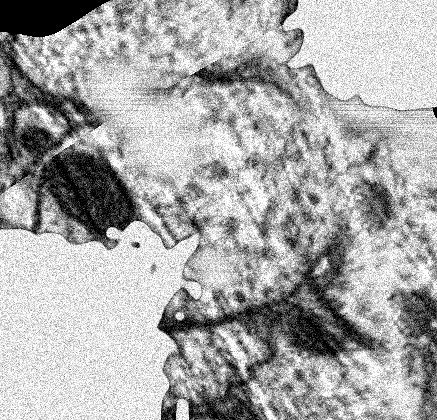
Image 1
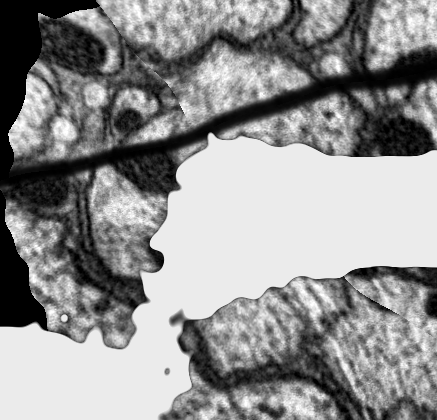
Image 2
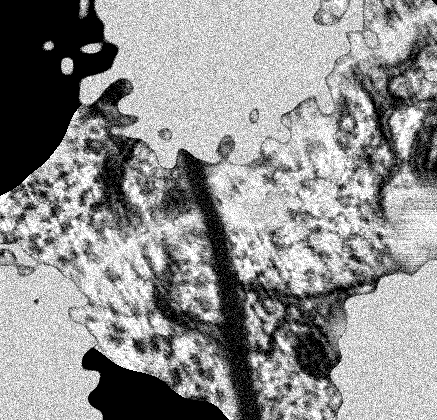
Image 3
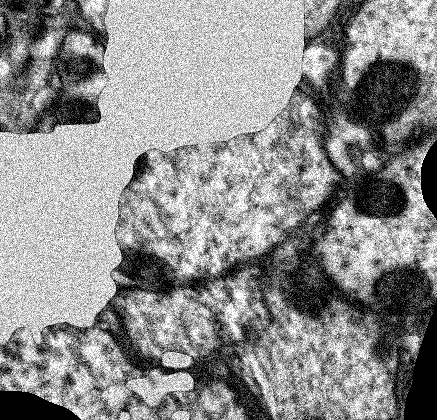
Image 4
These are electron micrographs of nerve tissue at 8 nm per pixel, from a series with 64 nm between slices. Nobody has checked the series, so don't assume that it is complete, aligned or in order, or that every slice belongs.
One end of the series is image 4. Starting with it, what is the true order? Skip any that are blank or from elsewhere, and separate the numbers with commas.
4, 3, 2, 1

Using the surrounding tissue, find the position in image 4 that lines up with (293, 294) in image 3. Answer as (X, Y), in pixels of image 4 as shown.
(260, 251)

